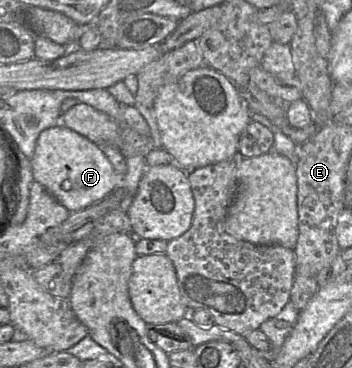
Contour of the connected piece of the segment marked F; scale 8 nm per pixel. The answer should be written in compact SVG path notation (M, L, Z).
M63 125L40 133L30 163L34 181L40 183L70 213L89 207L119 184L119 175L100 148Z

